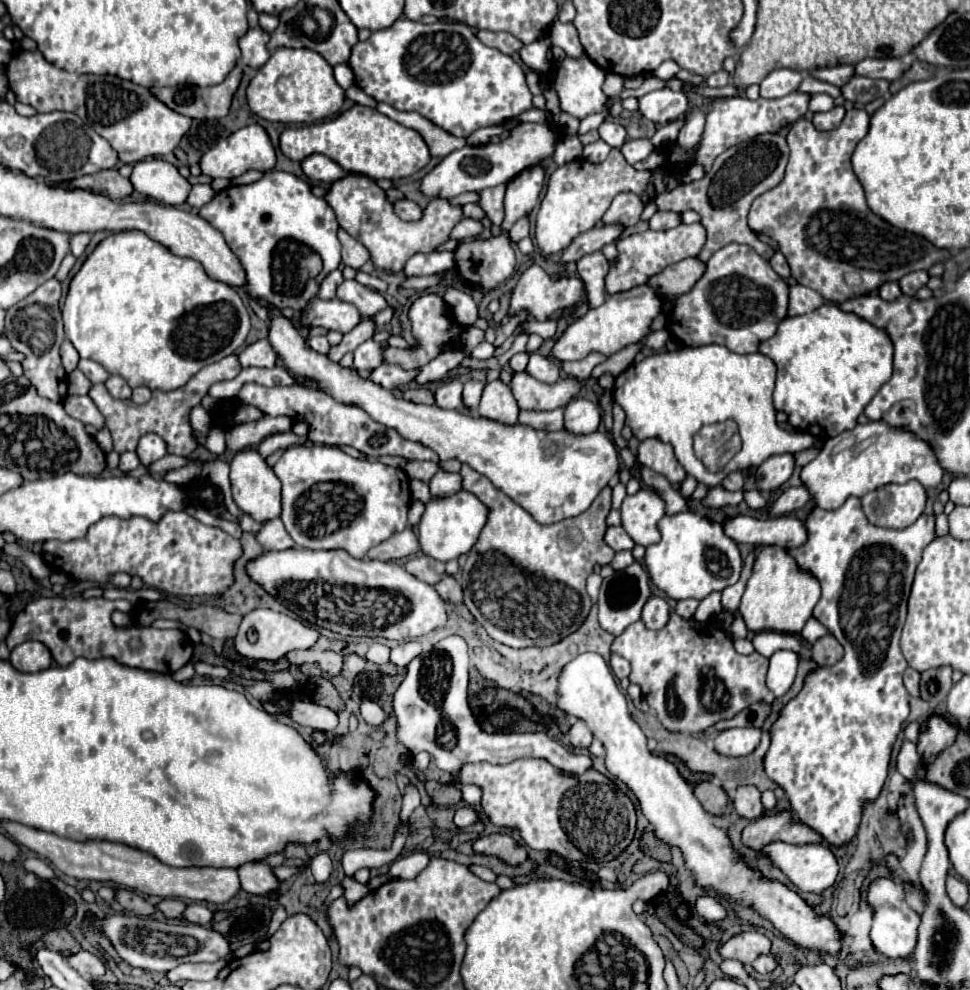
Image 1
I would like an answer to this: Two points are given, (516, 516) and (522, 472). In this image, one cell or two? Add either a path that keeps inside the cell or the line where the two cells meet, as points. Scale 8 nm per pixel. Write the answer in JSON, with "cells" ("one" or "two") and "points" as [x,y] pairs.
{"cells":"two","points":[[482,474],[492,482],[496,489],[508,495],[514,503],[517,503],[522,509],[530,513],[538,523],[544,525],[555,523]]}

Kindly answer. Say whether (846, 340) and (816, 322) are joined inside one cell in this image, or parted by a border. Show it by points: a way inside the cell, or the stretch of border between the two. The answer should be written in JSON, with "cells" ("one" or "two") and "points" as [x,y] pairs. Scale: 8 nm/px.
{"cells":"one","points":[[831,330]]}

